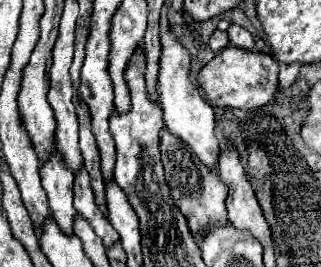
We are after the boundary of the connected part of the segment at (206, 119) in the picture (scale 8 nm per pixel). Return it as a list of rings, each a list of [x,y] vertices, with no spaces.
[[[170,31],[162,33],[162,47],[164,49],[162,49],[160,71],[158,71],[158,91],[160,91],[160,105],[164,111],[164,129],[180,137],[188,147],[192,147],[194,153],[208,169],[216,169],[218,155],[220,155],[220,145],[214,135],[216,119],[214,119],[212,107],[202,99],[200,91],[188,79],[190,53],[174,39]]]

